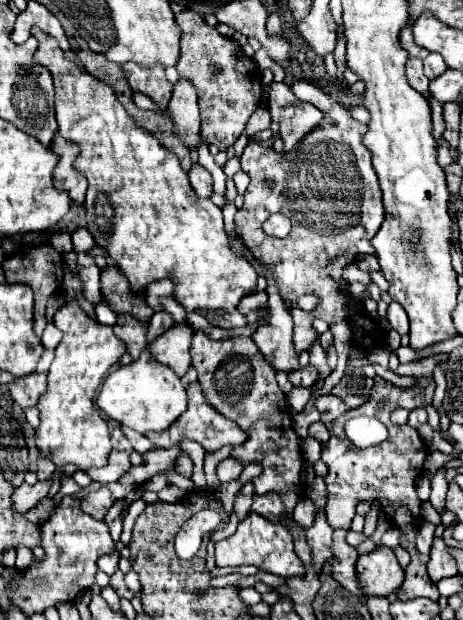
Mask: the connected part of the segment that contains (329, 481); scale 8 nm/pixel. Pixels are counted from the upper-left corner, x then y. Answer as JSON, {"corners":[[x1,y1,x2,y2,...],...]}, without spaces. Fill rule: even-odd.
{"corners":[[374,377,374,387,376,389,376,397,371,395,370,401,366,401,364,405,374,405,374,417,378,417,380,421,386,423,388,427,388,438,374,447,366,447,364,451,356,445,352,445,352,441,346,437,344,433,344,425,336,425,340,427,336,433,330,435,330,439,322,444,321,459,328,466,328,474,324,478,326,485,328,485,328,497,326,497,326,515,328,515,328,521,334,529,338,527,344,527,344,529,350,529,350,523,352,523,352,517,356,515,356,503,360,499,366,499,366,501,378,501,382,511,392,515,398,513,398,511,406,511,410,513,412,517,398,517,398,527,400,531,408,531,408,533,402,533,400,535,400,545,410,553,412,561,410,565,406,567,406,577,404,577,404,583,400,587,400,599,406,601,406,599,414,599,414,597,428,597,428,599,438,599,438,589,428,581,428,573,426,573,426,563,428,563,428,555,422,555,416,551,414,547,414,537,416,537,416,529,420,525,420,499,416,495,416,479,422,475,422,465,424,465,424,459,428,455,428,447,418,435,416,429,408,425,392,425,390,421,390,413,396,409,396,407,406,407,406,409,416,409,416,407,422,407,426,405,426,397,424,397,424,379,418,379,418,385,412,387,412,389,398,389,394,387,392,383,386,383,384,379,380,377],[384,399,386,401,386,407,376,411,376,403]]}

